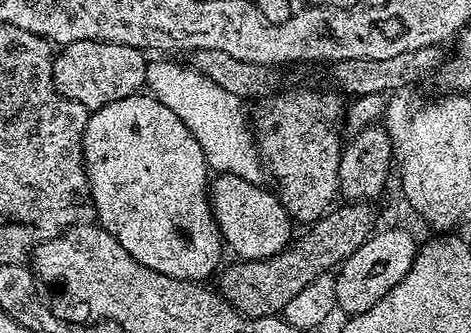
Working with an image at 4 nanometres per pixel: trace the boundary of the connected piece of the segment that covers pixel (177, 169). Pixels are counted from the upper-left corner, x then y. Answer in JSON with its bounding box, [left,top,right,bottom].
[83,93,223,281]

